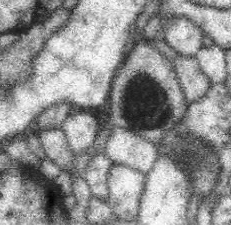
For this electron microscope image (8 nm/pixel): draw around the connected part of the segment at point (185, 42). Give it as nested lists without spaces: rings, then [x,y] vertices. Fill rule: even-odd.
[[[184,17],[163,22],[160,34],[167,46],[183,57],[195,58],[203,47],[201,29]]]

